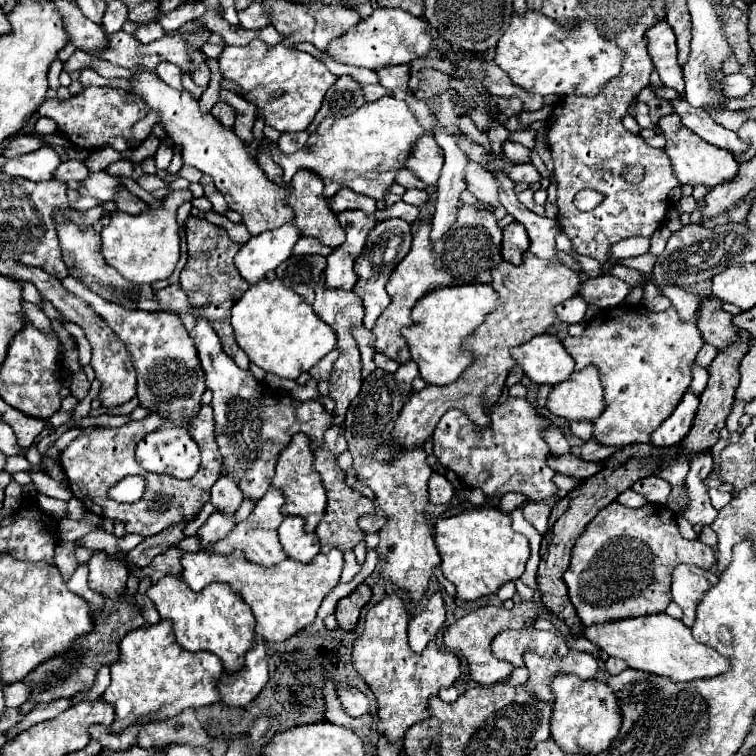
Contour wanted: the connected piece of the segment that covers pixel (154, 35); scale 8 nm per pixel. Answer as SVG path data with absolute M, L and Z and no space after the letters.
M144 23L144 25L140 25L140 27L136 29L134 37L136 37L138 41L156 41L156 39L166 37L166 31L162 29L160 23Z

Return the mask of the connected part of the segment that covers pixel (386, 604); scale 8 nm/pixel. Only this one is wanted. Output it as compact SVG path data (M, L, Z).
M396 593L386 595L380 603L372 605L366 615L366 625L362 637L354 643L352 663L356 671L370 685L378 701L378 731L388 737L388 741L398 741L404 737L412 723L428 717L428 697L438 695L442 687L452 685L460 675L460 661L450 651L440 651L432 639L422 653L414 653L406 637L408 609Z

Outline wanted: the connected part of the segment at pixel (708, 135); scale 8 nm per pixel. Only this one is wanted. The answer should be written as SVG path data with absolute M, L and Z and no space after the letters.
M684 97L672 99L670 103L672 103L674 111L680 115L682 123L690 131L694 131L700 139L704 139L704 141L708 141L716 147L728 149L732 153L740 153L740 151L746 149L746 145L740 141L740 137L734 131L718 125L704 109L696 109L696 107L688 105L688 101L684 101Z

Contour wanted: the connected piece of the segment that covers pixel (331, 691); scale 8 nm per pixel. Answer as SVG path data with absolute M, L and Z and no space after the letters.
M326 677L324 687L322 688L325 700L326 700L326 719L336 723L336 725L342 725L342 727L348 727L348 729L362 729L362 727L370 727L372 725L372 717L370 715L364 715L362 719L352 719L344 713L340 701L335 691L335 684L331 677Z

